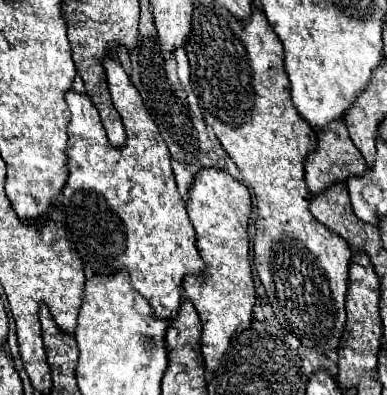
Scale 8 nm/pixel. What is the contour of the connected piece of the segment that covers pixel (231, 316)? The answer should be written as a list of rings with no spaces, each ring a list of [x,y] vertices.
[[[208,168],[198,172],[198,176],[194,178],[186,208],[196,230],[196,246],[202,260],[206,262],[206,270],[204,278],[188,276],[184,280],[184,290],[202,320],[204,364],[210,372],[216,372],[224,354],[232,348],[232,338],[238,332],[250,328],[250,324],[254,322],[256,288],[248,260],[248,226],[252,214],[252,198],[248,188],[234,180],[228,172]]]

